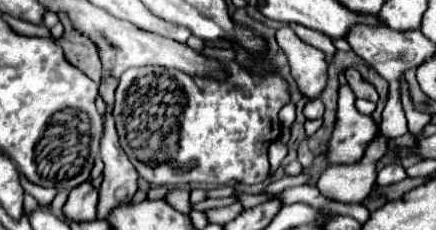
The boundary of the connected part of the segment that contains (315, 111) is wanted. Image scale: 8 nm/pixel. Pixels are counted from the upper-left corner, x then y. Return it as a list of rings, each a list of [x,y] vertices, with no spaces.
[[[319,98],[309,100],[309,102],[305,104],[305,108],[303,108],[303,114],[305,114],[305,118],[309,118],[309,120],[321,118],[321,116],[323,116],[323,102],[319,102]]]

